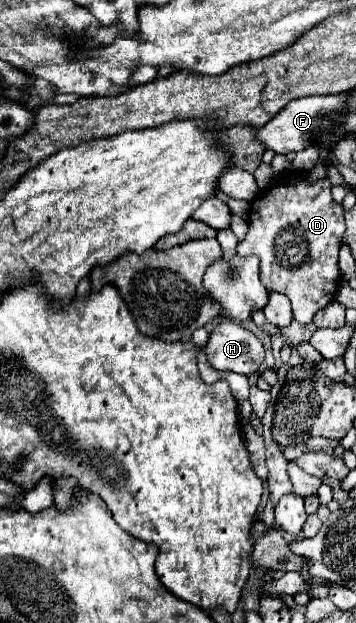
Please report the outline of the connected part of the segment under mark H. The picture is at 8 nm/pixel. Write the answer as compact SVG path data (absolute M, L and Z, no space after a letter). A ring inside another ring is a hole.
M222 320L206 344L206 356L212 368L238 374L256 372L264 360L262 342L232 320Z

